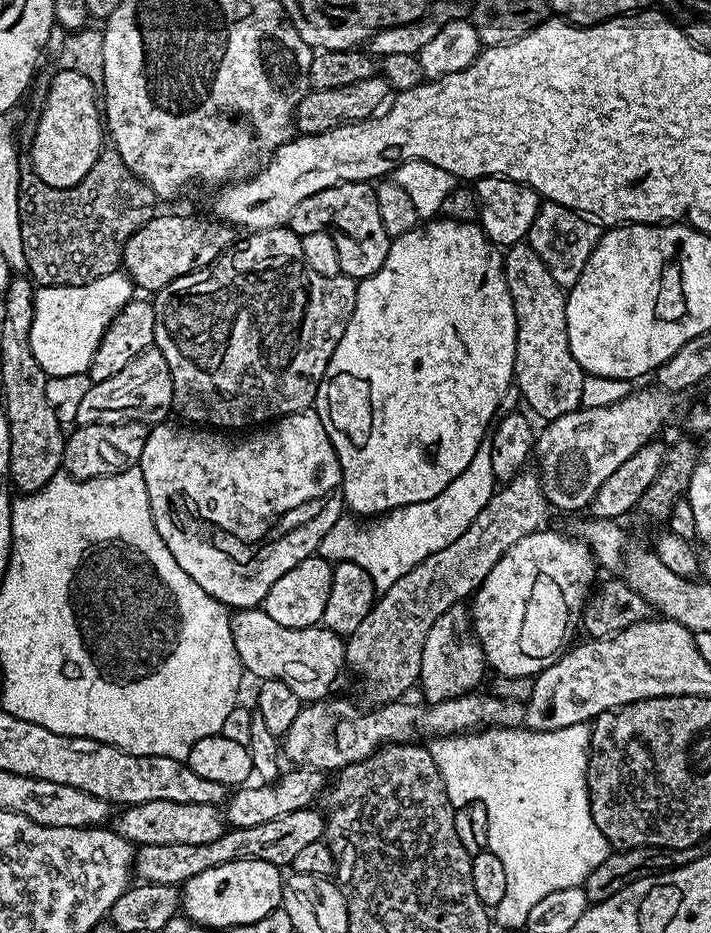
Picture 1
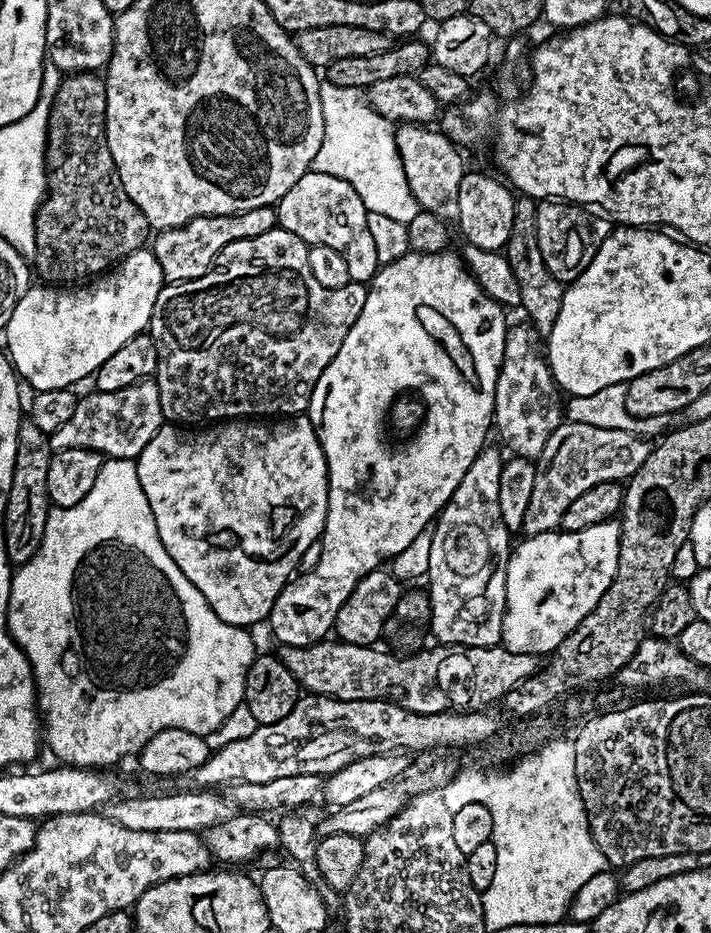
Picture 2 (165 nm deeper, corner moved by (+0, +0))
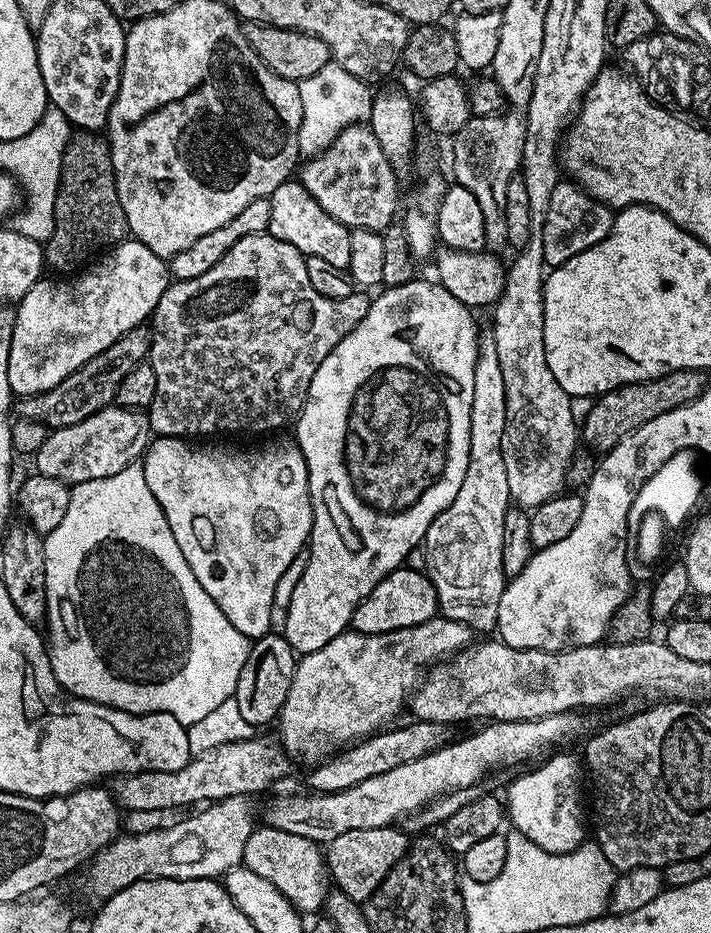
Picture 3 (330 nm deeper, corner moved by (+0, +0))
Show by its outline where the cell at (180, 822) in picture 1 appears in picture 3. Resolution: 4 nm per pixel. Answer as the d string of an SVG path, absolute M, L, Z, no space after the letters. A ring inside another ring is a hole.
M267 826L253 827L250 838L246 838L243 867L254 870L254 874L266 878L266 882L270 882L272 886L282 890L282 894L286 894L286 898L301 914L316 911L316 913L319 913L323 909L324 900L330 891L330 877L325 853L316 841L310 838L302 838L302 834L286 834L286 830Z

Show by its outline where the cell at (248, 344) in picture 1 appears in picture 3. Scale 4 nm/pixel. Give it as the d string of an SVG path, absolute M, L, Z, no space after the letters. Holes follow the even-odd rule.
M267 232L234 242L226 250L226 258L206 270L202 278L169 283L150 317L150 363L154 378L158 378L158 390L146 415L153 433L212 438L215 432L272 432L283 424L291 425L304 407L318 366L366 318L369 303L369 297L360 290L353 290L341 300L318 294L310 286L306 258L290 242L282 242Z

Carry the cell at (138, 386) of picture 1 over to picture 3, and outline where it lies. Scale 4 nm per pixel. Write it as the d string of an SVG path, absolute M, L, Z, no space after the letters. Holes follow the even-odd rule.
M109 406L90 414L74 426L53 428L46 442L34 454L35 471L46 478L58 478L63 484L75 486L94 478L110 478L143 457L153 435L147 415L135 408Z

